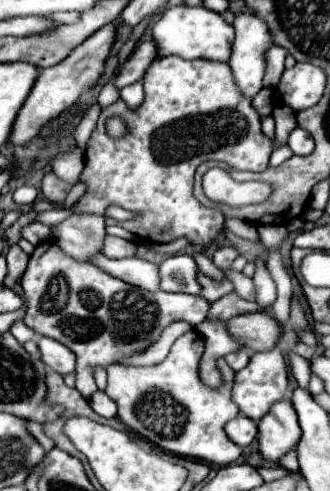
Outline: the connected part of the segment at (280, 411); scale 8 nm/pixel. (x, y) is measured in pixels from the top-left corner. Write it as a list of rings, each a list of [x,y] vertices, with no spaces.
[[[289,399],[275,403],[259,423],[259,453],[265,461],[279,463],[289,451],[297,449],[301,429]]]

